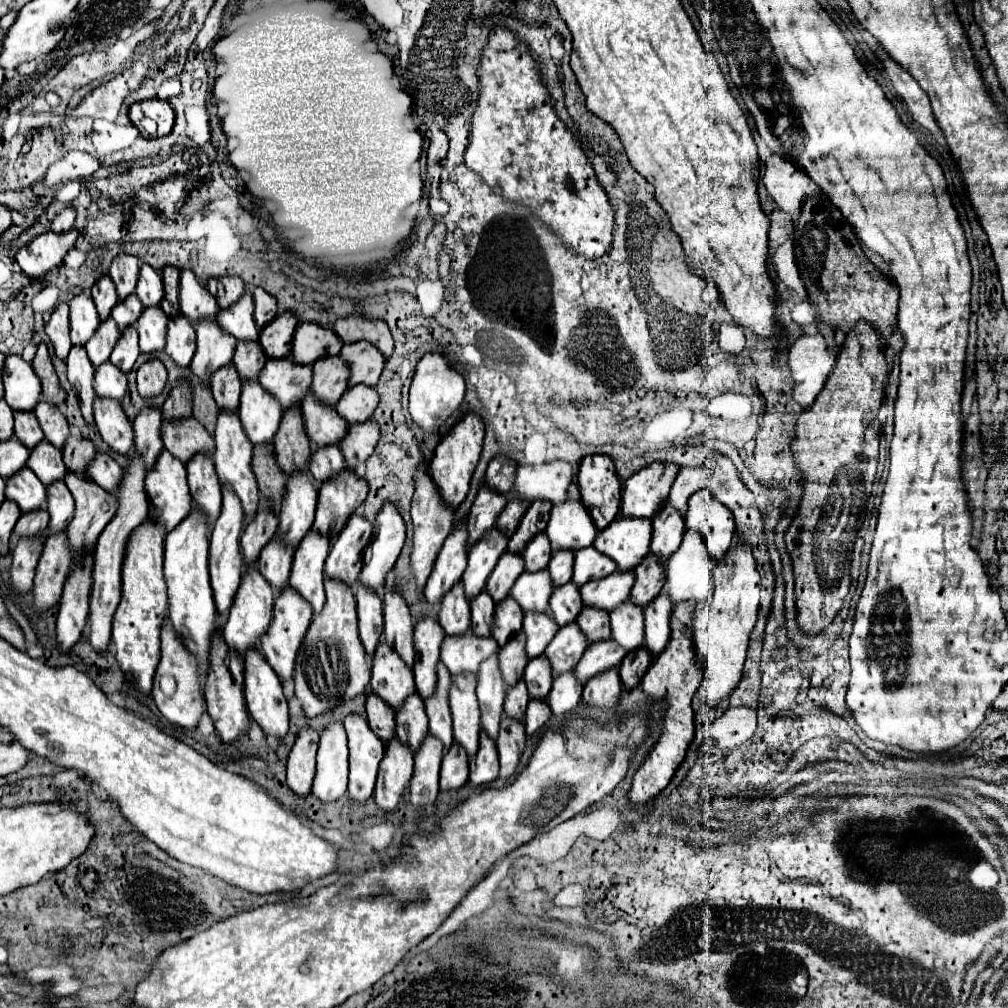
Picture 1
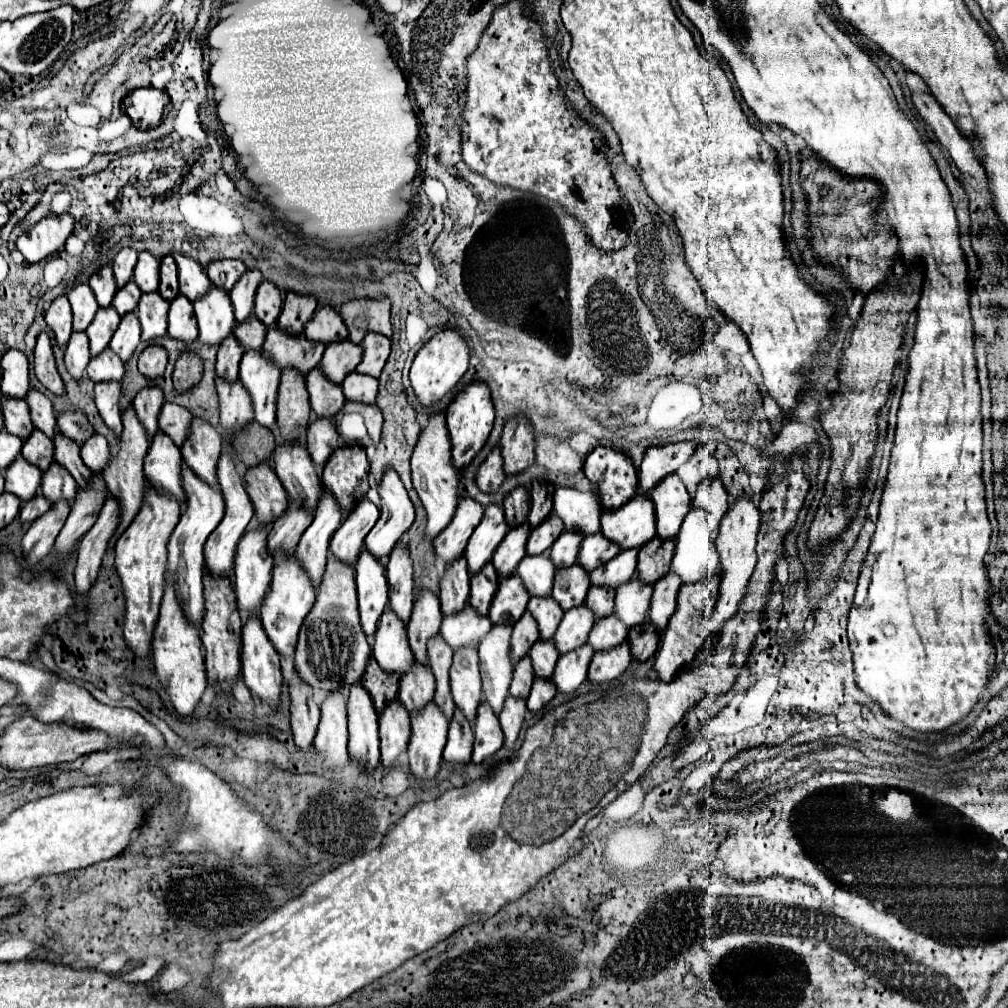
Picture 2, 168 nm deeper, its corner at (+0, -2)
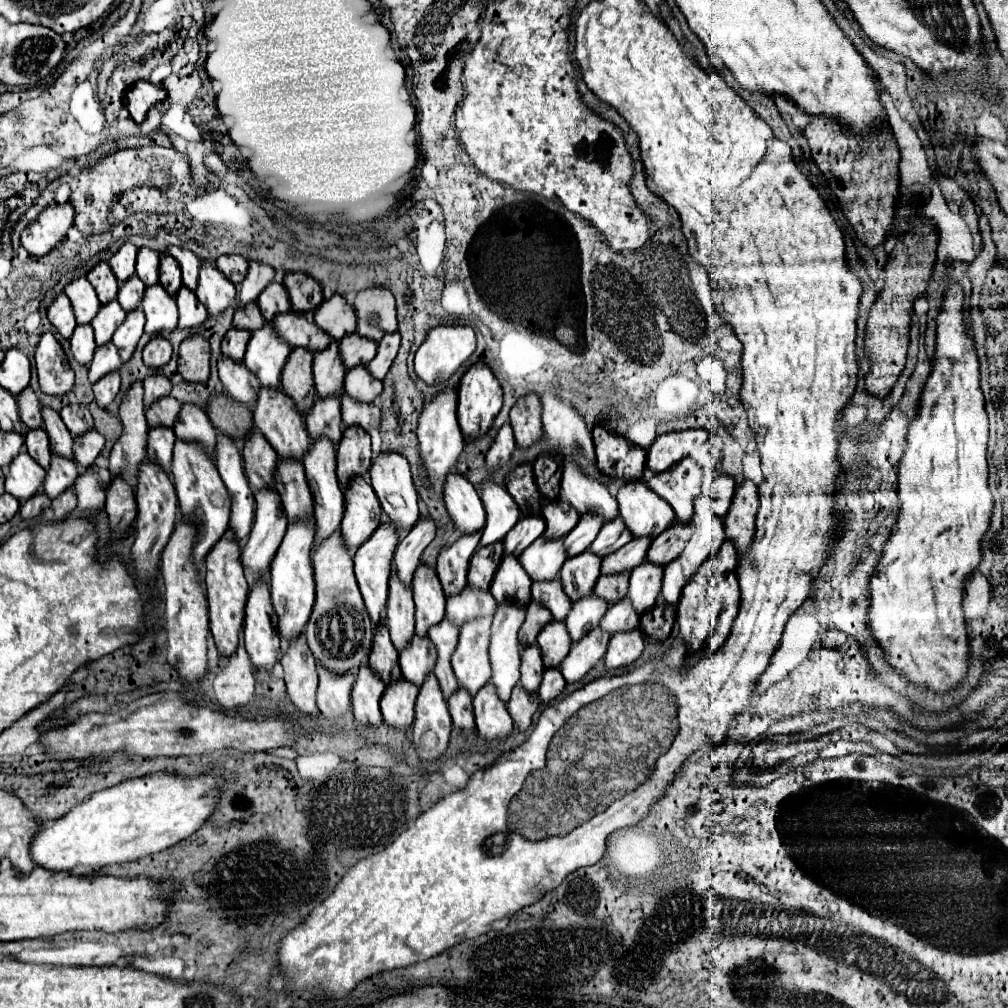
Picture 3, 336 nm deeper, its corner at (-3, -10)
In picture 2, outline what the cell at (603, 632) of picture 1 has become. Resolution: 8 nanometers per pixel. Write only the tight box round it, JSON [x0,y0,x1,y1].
[585,586,615,618]

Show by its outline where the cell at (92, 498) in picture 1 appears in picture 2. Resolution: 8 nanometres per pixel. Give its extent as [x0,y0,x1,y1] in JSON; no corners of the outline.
[53,430,93,488]

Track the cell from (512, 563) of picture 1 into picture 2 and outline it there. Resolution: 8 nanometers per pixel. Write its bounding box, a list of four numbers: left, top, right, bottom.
[491,522,531,576]

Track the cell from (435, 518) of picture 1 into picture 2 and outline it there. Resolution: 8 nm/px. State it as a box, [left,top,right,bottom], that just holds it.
[411,412,459,538]

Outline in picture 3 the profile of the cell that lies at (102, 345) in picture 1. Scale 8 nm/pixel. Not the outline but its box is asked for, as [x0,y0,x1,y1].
[92,300,126,346]

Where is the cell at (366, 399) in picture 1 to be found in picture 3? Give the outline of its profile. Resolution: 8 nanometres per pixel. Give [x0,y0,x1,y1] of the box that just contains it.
[344,366,382,402]

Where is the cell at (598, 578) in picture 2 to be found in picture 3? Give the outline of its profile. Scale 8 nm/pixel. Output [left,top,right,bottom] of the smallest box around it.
[602,538,652,574]

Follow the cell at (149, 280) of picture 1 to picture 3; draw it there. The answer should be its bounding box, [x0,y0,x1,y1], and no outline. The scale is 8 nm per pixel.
[136,248,160,286]

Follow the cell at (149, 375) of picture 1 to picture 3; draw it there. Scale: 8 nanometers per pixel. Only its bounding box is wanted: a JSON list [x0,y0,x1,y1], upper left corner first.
[144,338,172,370]

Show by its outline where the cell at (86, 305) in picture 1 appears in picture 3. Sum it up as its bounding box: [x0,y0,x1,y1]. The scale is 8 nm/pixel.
[64,278,100,324]

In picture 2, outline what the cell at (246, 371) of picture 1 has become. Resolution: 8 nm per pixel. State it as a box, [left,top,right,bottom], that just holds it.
[233,316,267,350]

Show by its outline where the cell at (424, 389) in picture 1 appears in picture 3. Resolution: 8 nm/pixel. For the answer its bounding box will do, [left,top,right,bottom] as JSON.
[414,326,476,386]

